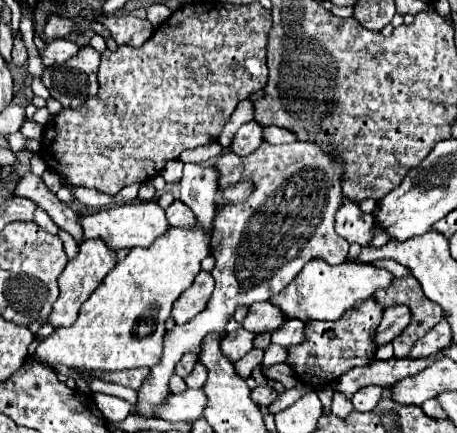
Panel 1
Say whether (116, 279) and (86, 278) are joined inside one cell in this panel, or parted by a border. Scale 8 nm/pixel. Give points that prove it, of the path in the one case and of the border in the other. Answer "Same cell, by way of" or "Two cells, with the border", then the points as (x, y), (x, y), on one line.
Two cells, with the border (54, 328), (73, 325), (74, 321), (78, 318), (81, 306), (88, 300), (88, 297), (93, 295), (93, 292), (104, 280), (104, 277), (119, 263)

